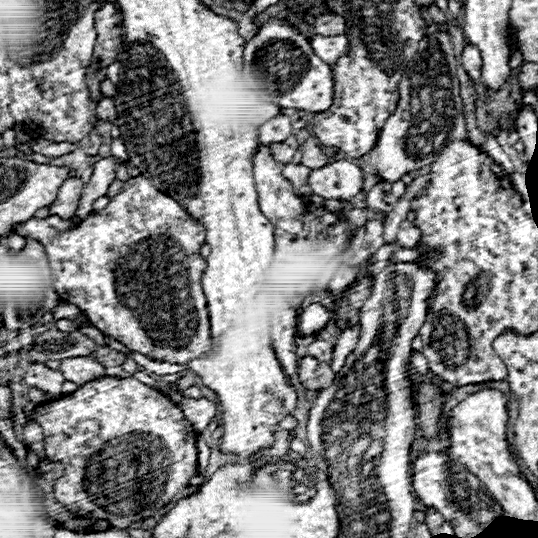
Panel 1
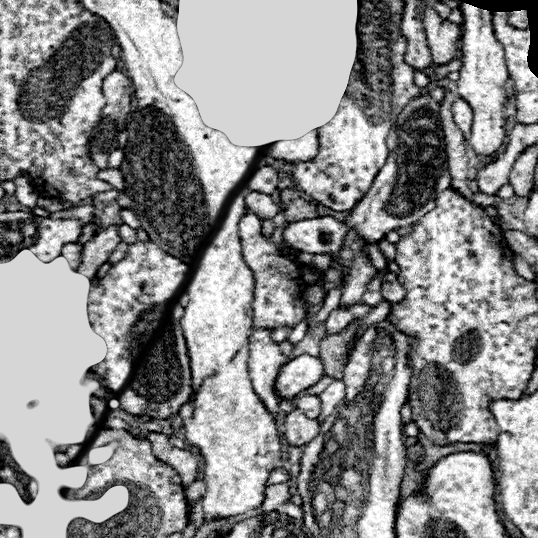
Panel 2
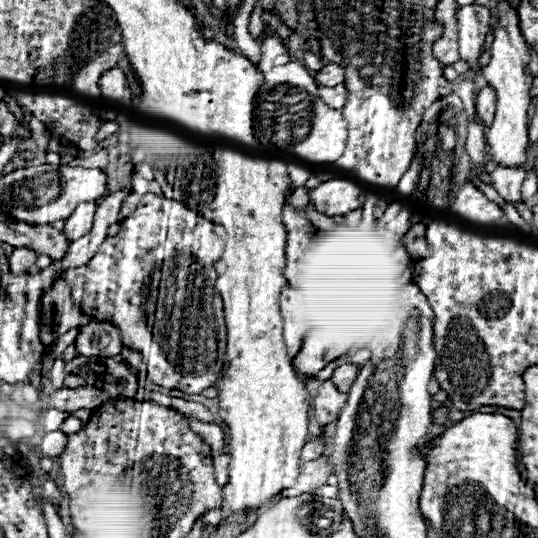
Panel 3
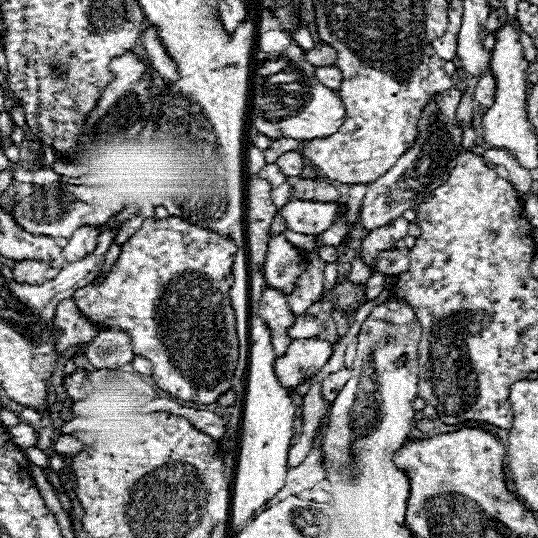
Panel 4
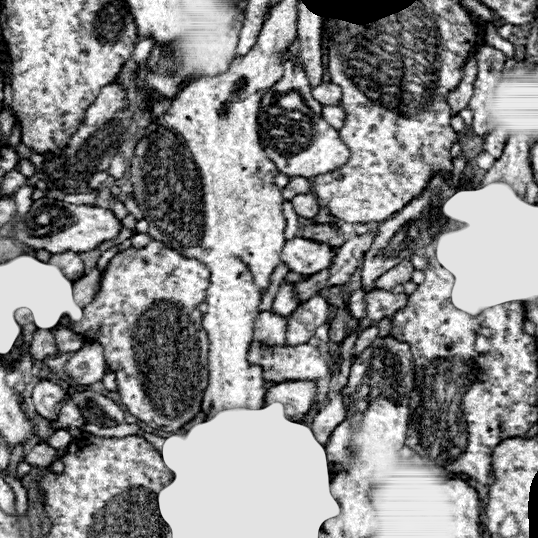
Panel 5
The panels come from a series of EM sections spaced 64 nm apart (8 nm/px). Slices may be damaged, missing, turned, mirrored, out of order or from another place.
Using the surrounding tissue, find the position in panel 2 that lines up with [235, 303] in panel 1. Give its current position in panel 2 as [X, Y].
[217, 355]

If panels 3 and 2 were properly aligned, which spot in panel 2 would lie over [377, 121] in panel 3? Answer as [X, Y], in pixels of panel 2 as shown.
[351, 122]

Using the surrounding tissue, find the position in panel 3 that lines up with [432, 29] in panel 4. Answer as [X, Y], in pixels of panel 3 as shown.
[434, 38]

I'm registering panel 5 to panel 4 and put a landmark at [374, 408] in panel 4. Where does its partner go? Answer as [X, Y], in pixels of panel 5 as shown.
[362, 452]

